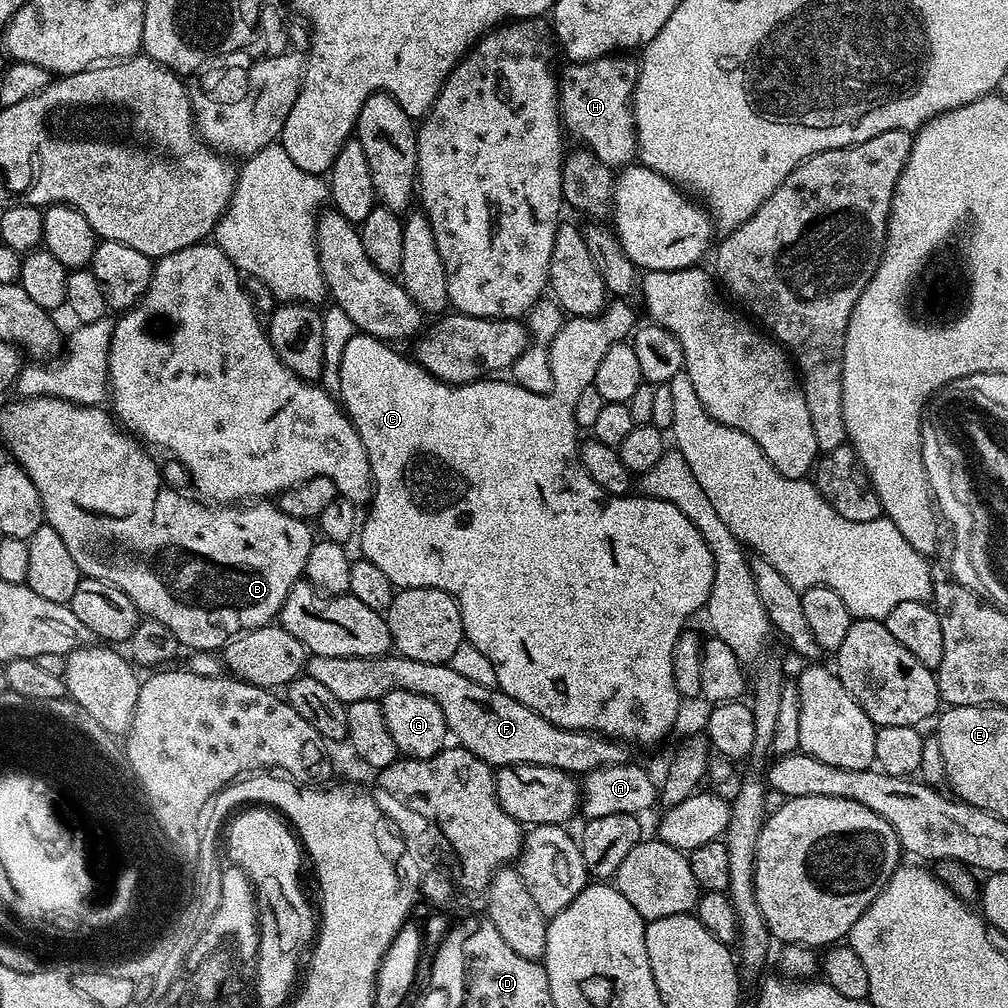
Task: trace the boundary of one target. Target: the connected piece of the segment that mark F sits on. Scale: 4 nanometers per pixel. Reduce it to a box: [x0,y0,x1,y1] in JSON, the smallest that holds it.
[306,654,630,774]

